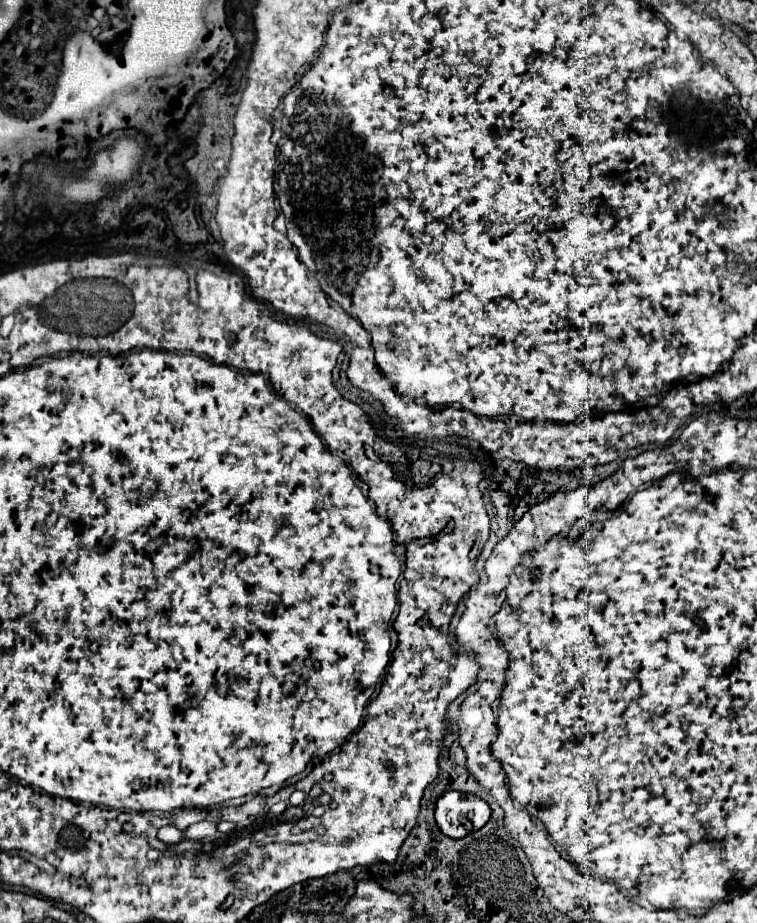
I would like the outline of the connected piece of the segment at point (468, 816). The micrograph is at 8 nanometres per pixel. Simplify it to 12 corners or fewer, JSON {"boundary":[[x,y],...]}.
{"boundary":[[446,792],[436,824],[464,838],[490,820],[490,806],[472,794]]}

